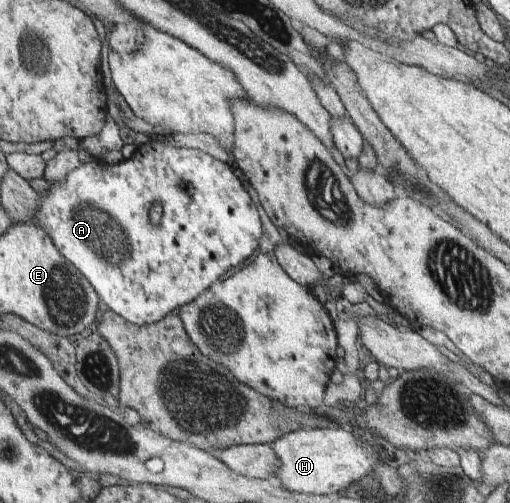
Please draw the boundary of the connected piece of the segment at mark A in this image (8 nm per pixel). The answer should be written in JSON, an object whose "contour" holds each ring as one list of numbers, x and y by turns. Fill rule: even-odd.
{"contour":[[160,140,149,141,135,150,135,153,128,159,115,165,109,165,100,159,93,159,90,163,81,164,77,169,70,171,63,184,50,184,49,193,41,194,40,209,34,218,34,223,43,226,45,232,49,233,57,245,58,250,73,264,80,269,80,272,90,281,90,284,96,289,98,294,105,300,105,303,115,313,120,314,127,321,133,322,138,326,144,326,157,323,164,319,165,316,176,313,177,310,193,301,201,291,205,291,211,283,216,283,217,279,227,273,231,267,237,267,243,263,247,257,253,255,253,251,259,247,261,239,261,221,257,207,251,199,251,195,245,191,237,175,229,164,215,159,207,152,197,148,178,148,168,142],[159,201,163,208,162,221,159,227,155,227,149,218,151,205]]}

